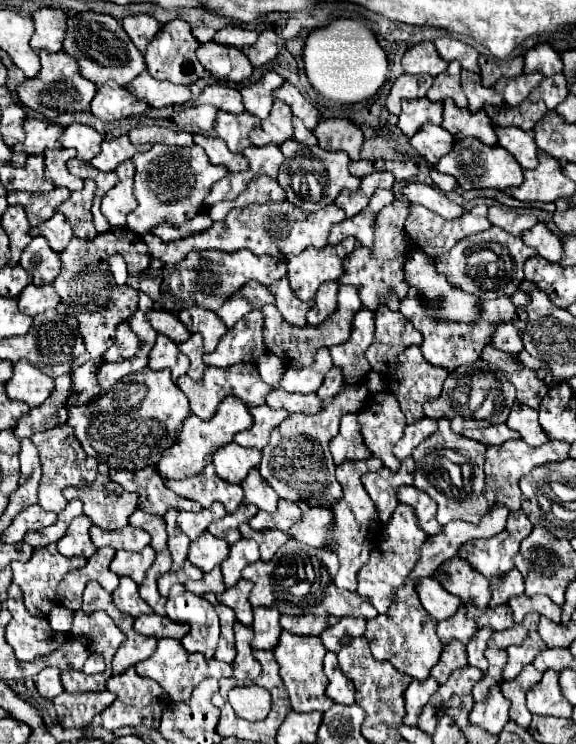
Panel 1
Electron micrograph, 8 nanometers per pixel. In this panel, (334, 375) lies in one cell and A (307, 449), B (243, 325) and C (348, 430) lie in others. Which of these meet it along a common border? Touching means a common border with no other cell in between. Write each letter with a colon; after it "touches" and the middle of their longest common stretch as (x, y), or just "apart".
A: touches (334, 396)
B: apart
C: apart

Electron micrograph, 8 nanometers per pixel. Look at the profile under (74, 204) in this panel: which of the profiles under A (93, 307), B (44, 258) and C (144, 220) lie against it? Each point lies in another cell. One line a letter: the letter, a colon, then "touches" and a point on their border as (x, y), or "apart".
A: touches (86, 238)
B: apart
C: apart

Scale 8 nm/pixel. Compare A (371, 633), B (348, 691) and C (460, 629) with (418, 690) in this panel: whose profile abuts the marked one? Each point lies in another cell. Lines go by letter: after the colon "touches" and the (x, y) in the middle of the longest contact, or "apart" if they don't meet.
A: touches (419, 679)
B: apart
C: apart

